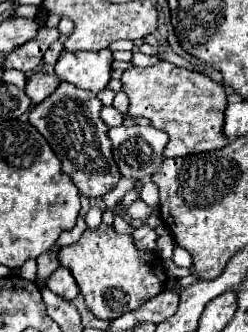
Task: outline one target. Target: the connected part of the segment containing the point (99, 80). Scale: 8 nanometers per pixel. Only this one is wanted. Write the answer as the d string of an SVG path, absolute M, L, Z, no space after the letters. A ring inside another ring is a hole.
M64 50L54 66L54 74L60 80L74 84L76 88L98 94L110 82L110 72L112 72L110 64L112 64L110 50L102 50L102 52L66 52Z

